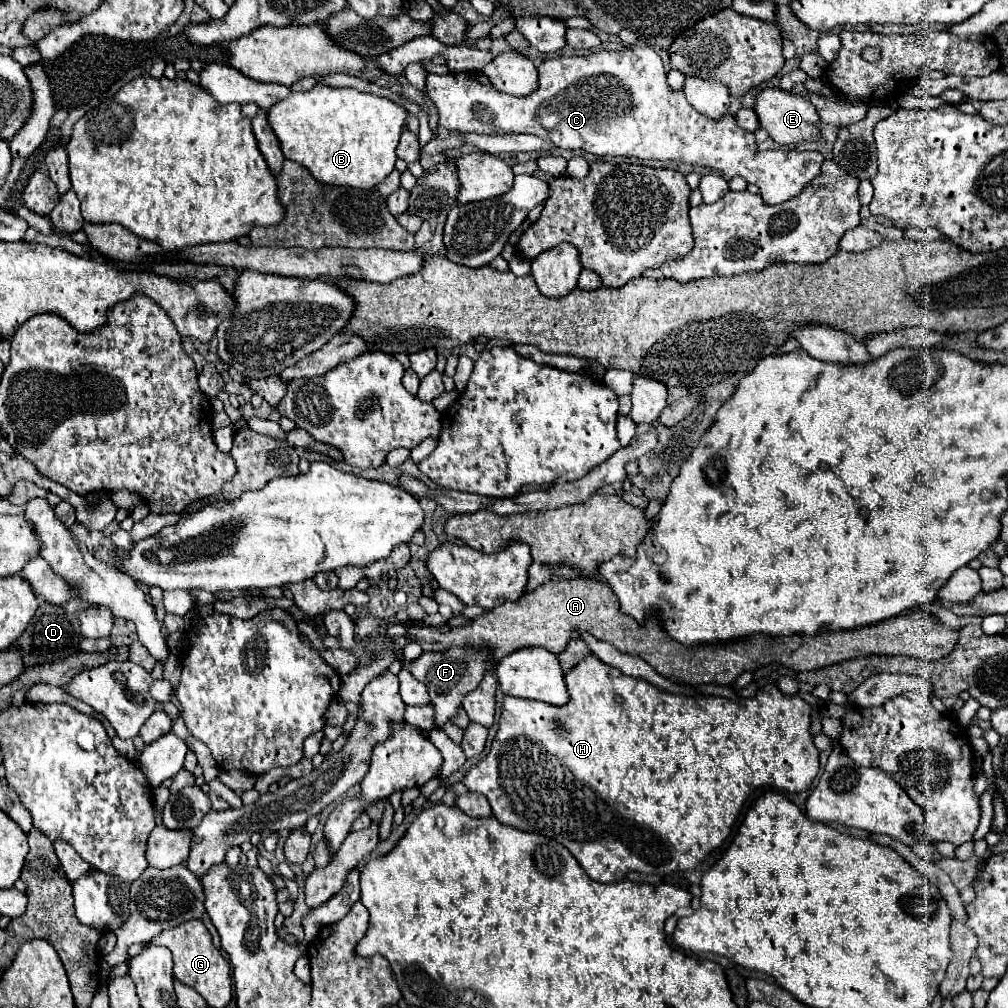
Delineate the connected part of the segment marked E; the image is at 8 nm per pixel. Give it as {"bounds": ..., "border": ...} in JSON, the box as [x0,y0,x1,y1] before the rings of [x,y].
{"bounds":[754,88,818,144],"border":[[[764,88],[754,98],[754,112],[758,114],[760,126],[770,134],[776,144],[800,144],[818,134],[818,114],[814,106],[804,96],[796,96],[792,92],[784,92],[780,88]]]}

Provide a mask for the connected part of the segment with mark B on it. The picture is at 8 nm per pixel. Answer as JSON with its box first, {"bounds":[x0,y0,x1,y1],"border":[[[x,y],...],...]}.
{"bounds":[268,86,406,188],"border":[[[314,86],[306,92],[292,92],[286,100],[274,104],[268,110],[268,120],[274,134],[280,140],[280,148],[288,160],[294,160],[306,166],[318,182],[334,184],[334,186],[352,186],[352,188],[374,188],[380,184],[396,164],[396,146],[400,136],[406,128],[406,108],[370,94],[360,92],[354,88],[328,88],[328,86]]]}

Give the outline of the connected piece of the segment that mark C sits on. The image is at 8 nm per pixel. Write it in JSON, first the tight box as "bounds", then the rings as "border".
{"bounds":[426,46,824,204],"border":[[[630,46],[624,50],[600,50],[590,56],[558,56],[548,58],[538,68],[538,88],[524,96],[512,96],[498,92],[482,72],[462,74],[428,74],[426,90],[438,110],[438,124],[454,132],[476,134],[534,134],[550,138],[554,146],[568,150],[582,150],[596,156],[636,156],[642,160],[672,160],[694,166],[708,166],[718,170],[726,182],[734,176],[742,176],[748,184],[756,184],[764,202],[780,204],[800,194],[800,190],[818,176],[824,162],[820,152],[798,150],[766,150],[758,152],[752,132],[740,128],[730,114],[714,120],[698,112],[684,96],[682,90],[672,90],[666,82],[666,70],[660,56],[650,46]]]}

